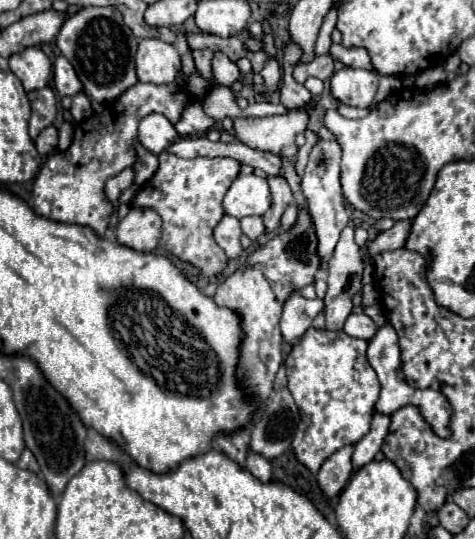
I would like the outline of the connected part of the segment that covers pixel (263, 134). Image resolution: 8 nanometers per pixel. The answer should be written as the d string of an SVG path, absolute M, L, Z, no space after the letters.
M293 109L287 115L273 117L237 117L233 119L233 133L221 131L223 143L243 143L251 149L269 151L279 157L297 155L295 135L307 129L307 113Z

